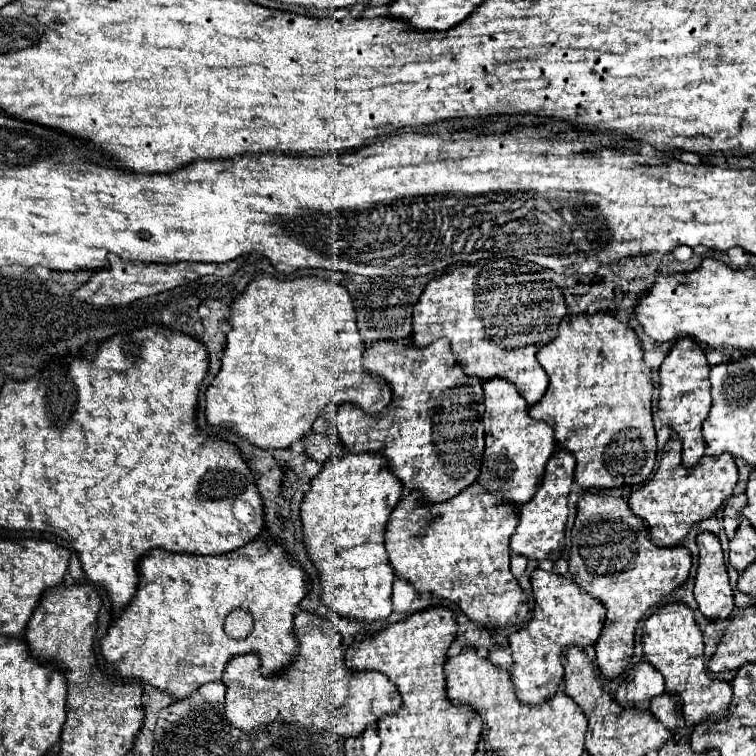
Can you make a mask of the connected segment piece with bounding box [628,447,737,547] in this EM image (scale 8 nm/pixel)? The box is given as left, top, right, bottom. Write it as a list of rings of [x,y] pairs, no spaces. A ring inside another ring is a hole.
[[[671,447],[669,451],[667,449],[663,451],[661,465],[653,479],[631,493],[628,503],[637,517],[649,523],[649,535],[655,545],[673,547],[681,543],[681,539],[689,533],[689,529],[695,523],[713,517],[719,505],[733,495],[735,485],[737,465],[735,459],[729,457],[729,453],[723,453],[721,457],[705,455],[695,467],[683,467],[679,449]]]

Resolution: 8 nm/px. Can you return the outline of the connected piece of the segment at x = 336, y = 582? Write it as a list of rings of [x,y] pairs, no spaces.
[[[347,453],[325,463],[321,473],[311,479],[311,489],[301,503],[303,535],[309,559],[321,573],[323,601],[339,615],[357,621],[379,621],[391,613],[391,585],[395,579],[389,555],[385,553],[383,535],[391,511],[403,495],[401,481],[387,467],[387,459],[381,453]]]

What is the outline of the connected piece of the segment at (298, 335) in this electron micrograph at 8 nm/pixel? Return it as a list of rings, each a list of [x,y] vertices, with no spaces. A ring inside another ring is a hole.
[[[257,275],[249,285],[247,289],[231,303],[231,315],[229,315],[229,321],[233,325],[233,329],[227,333],[227,343],[225,343],[225,353],[221,357],[221,369],[217,373],[217,377],[213,379],[213,383],[209,385],[207,389],[207,409],[205,409],[205,415],[207,415],[207,423],[209,425],[233,425],[233,431],[247,439],[249,443],[261,447],[261,449],[287,449],[291,447],[293,441],[305,437],[309,431],[311,431],[311,425],[313,421],[319,417],[319,413],[327,407],[327,405],[337,405],[337,403],[355,403],[359,405],[365,413],[379,413],[383,411],[389,401],[391,401],[391,389],[389,389],[389,383],[379,377],[379,375],[371,375],[363,369],[363,363],[361,363],[361,355],[363,355],[363,349],[365,349],[365,343],[357,331],[357,313],[353,309],[353,301],[347,293],[347,289],[339,283],[333,283],[333,281],[325,281],[321,277],[299,277],[299,279],[291,279],[291,281],[279,281],[275,279],[273,275]]]

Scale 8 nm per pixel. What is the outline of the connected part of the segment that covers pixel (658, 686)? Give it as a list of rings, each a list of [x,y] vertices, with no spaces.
[[[639,661],[627,675],[627,681],[617,689],[615,699],[621,707],[645,705],[665,691],[665,681],[649,661]]]

